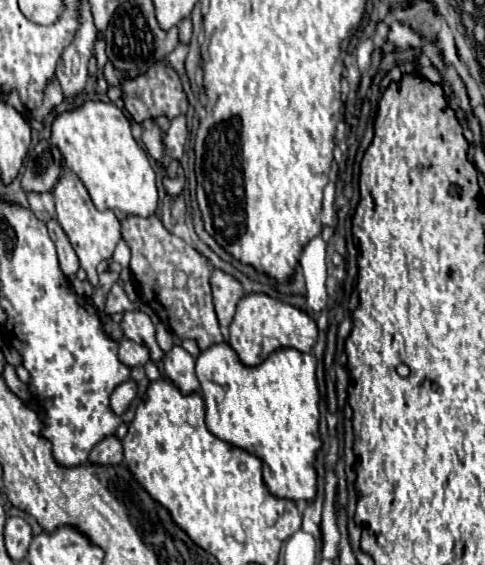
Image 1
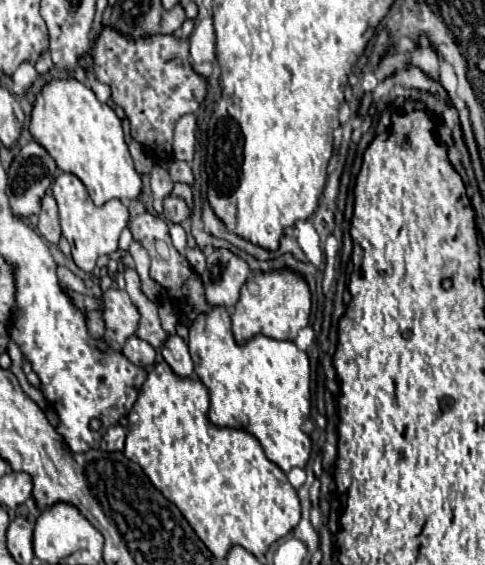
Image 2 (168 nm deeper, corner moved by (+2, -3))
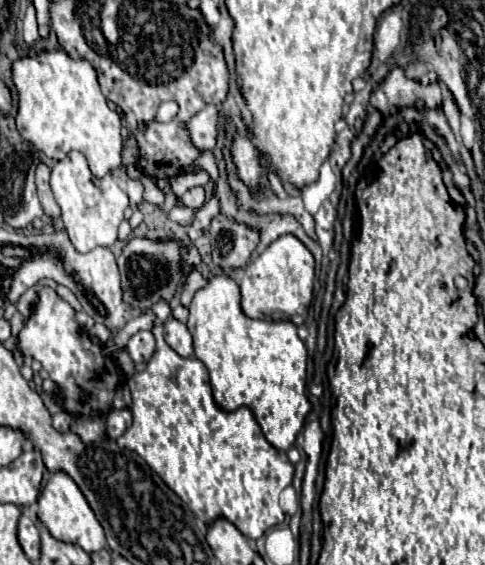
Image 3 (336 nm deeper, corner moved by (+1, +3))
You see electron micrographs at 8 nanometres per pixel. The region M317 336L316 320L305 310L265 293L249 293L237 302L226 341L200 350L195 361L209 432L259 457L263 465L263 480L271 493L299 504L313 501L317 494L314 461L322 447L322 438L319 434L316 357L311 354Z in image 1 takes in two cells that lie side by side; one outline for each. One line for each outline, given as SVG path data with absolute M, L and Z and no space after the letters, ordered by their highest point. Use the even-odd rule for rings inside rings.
M249 293L237 302L235 316L229 324L226 341L237 352L241 363L259 365L271 353L282 347L292 347L302 353L311 353L318 336L316 320L299 307L265 293Z
M224 341L221 343L215 343L215 345L211 345L208 349L200 350L199 356L196 358L195 366L196 366L196 376L197 380L199 380L200 390L199 394L202 395L205 401L205 415L206 415L206 425L209 432L211 432L215 437L226 441L230 445L235 445L240 449L245 449L245 451L249 451L249 453L253 453L261 459L263 469L263 480L271 493L279 498L292 499L299 504L303 504L306 502L313 501L313 498L316 497L317 494L317 472L314 467L314 461L316 460L316 456L322 447L322 438L319 432L319 393L317 390L316 383L316 357L314 357L311 353L302 353L292 347L282 347L281 349L276 349L274 353L271 353L265 361L259 363L259 365L247 366L244 363L241 363L239 360L239 356L237 356L237 352L231 348L228 341Z

